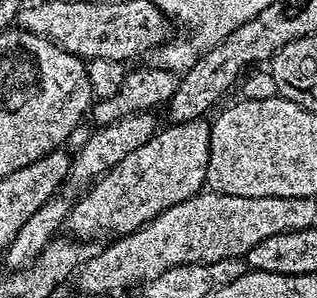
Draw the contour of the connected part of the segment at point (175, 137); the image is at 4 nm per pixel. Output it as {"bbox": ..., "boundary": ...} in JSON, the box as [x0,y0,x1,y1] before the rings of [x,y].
{"bbox":[66,118,211,241],"boundary":[[[202,118],[171,123],[164,131],[163,128],[156,130],[154,137],[145,141],[141,149],[129,153],[125,161],[117,161],[114,169],[90,188],[92,191],[72,206],[66,230],[79,241],[95,239],[98,235],[126,237],[165,209],[200,194],[207,181],[211,126]]]}

